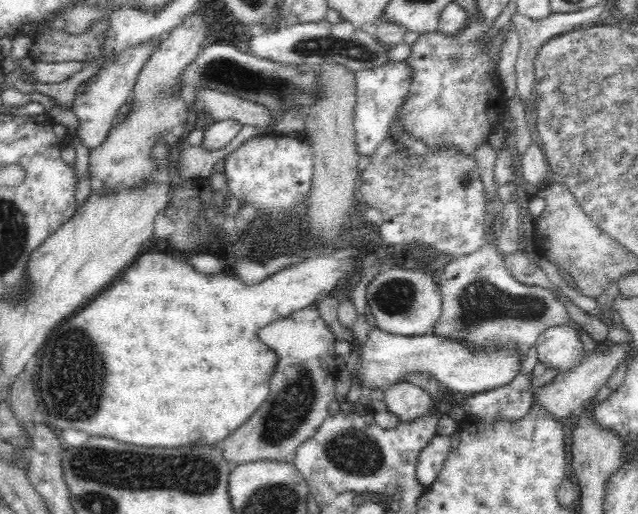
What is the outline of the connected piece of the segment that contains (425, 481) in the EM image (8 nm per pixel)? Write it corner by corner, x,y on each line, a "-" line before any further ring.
436,434
432,437
417,457
415,469
417,483
426,487
434,483
450,453
450,435

